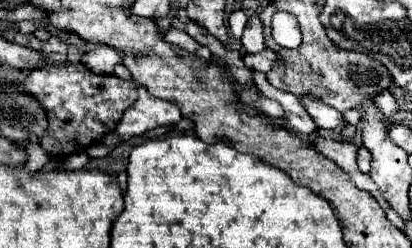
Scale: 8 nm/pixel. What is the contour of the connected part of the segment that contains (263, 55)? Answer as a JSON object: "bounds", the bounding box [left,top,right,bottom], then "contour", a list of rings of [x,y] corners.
{"bounds":[243,49,277,73],"contour":[[[263,49],[261,53],[255,53],[255,55],[249,55],[249,53],[247,53],[247,55],[243,57],[243,61],[245,61],[245,65],[247,65],[249,69],[261,71],[261,73],[267,73],[267,71],[273,67],[275,59],[277,59],[277,53],[275,53],[275,51],[269,51],[269,49]]]}

